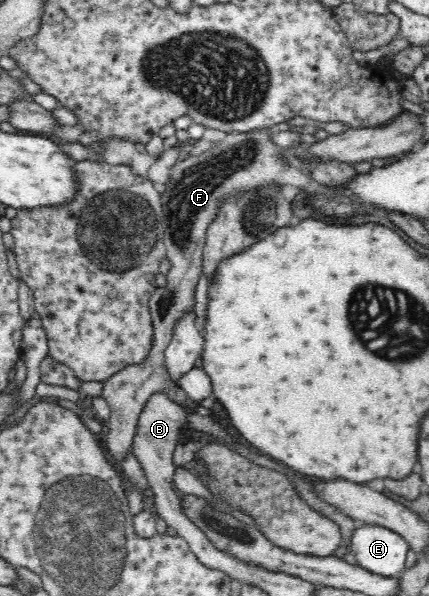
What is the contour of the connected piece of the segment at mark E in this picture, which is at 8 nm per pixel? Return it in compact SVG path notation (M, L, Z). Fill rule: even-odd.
M361 523L353 531L350 552L355 554L357 563L363 569L383 577L397 577L405 571L405 560L410 546L395 531Z

